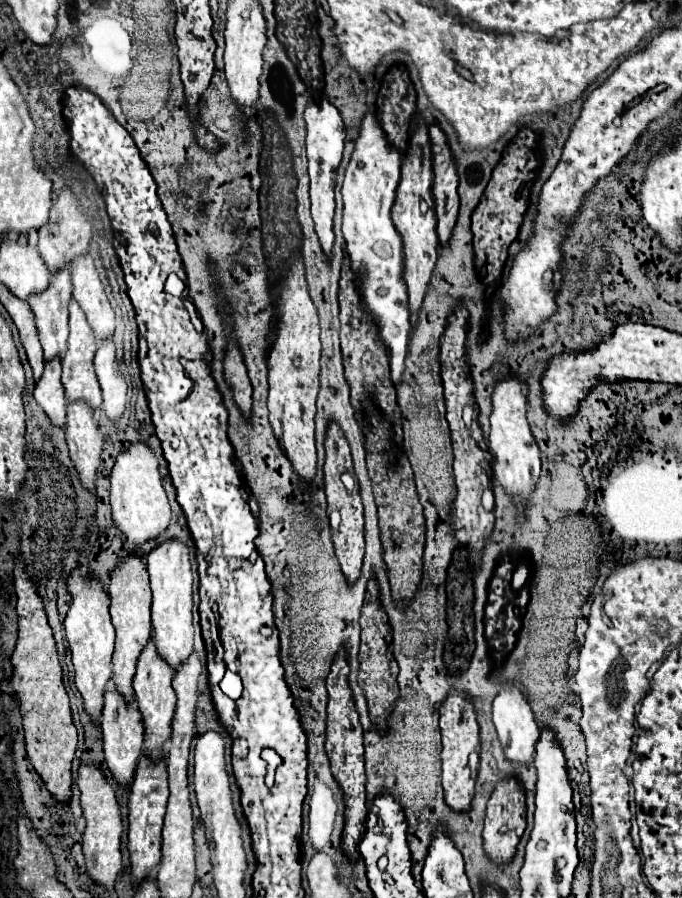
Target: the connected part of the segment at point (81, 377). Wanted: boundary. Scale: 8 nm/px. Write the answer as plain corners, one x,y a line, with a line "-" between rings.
74,299
70,301
70,337
68,337
68,351
62,359
62,385
66,389
66,397
68,401
84,401
92,411
100,409
102,405
102,393
98,387
98,379
94,373
94,353
96,353
96,339
90,331
90,325
86,323
86,317
82,315
82,309
78,307
78,303
74,303

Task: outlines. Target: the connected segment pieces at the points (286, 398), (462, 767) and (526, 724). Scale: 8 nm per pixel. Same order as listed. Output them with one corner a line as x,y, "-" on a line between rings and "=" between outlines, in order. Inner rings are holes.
296,261
284,281
278,297
278,337
274,339
272,351
268,353
268,409
270,425
276,441
282,445
286,457
292,463
294,473
304,481
312,483
316,477
316,447
314,447
314,415
318,395
318,373
320,373
320,327
318,313
310,301
304,265
=
454,693
444,701
440,709
440,731
442,731
442,787
444,787
444,801
456,813
466,813
472,807
474,799
474,779
470,777
468,769
468,755
472,751
480,751
478,739
478,723
476,713
470,705
470,699
462,693
=
506,687
492,703
494,725
504,749
504,757
510,763
530,765
534,763
536,743
540,729
534,721
532,709
524,695
516,687

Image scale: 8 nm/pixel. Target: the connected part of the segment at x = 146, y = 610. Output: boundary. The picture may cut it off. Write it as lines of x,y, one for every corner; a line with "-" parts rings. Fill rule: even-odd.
130,555
124,559
124,563
114,569
112,581
110,581
110,615
112,615
112,625
116,629
116,651
114,651
114,673
112,673
112,685
120,697
124,697
126,703
134,701
134,689
132,689
132,679
136,671
138,657
142,649
148,645
150,635
152,635
152,625
150,625
150,587
148,587
148,573
146,573
146,563
138,559
136,555

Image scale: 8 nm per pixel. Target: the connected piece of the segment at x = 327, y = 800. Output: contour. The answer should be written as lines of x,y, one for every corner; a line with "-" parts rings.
316,781
314,793
310,797
310,831
308,831
316,853
322,851
330,841
334,815
336,815
336,803
332,791
322,781

